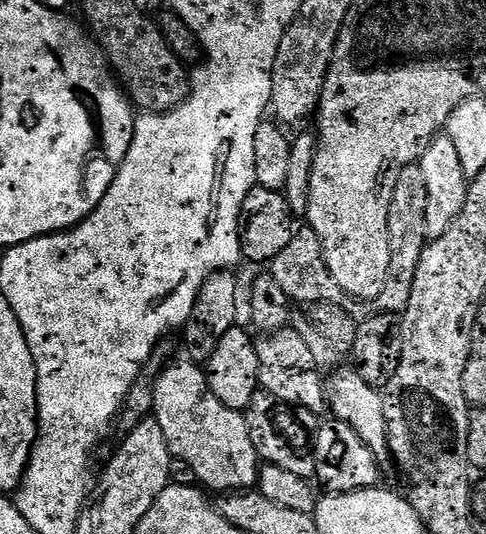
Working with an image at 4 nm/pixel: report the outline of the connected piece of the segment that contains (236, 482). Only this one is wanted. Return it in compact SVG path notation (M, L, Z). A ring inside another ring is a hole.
M182 359L169 363L155 380L153 418L161 426L161 434L165 434L165 442L172 457L189 462L198 483L212 493L215 491L219 492L218 494L234 494L254 489L259 482L261 461L253 446L253 438L249 438L246 415L225 406L225 402L221 402L221 398L217 398L213 390L209 390L207 373L200 365L190 359Z

